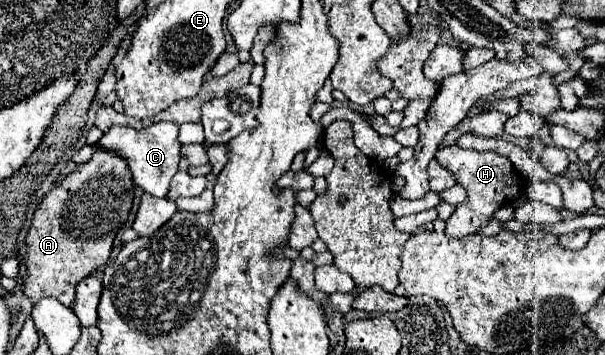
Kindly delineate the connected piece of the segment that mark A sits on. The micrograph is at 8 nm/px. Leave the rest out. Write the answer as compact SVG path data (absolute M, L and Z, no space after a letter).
M94 151L90 161L78 165L46 193L34 211L24 241L24 271L20 271L24 295L32 303L38 303L42 297L54 297L62 305L72 307L76 285L108 263L114 237L124 227L132 209L132 197L134 181L126 161L102 151Z

